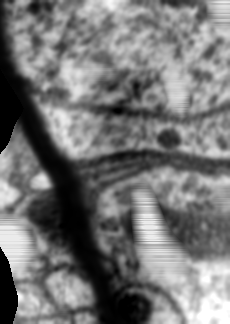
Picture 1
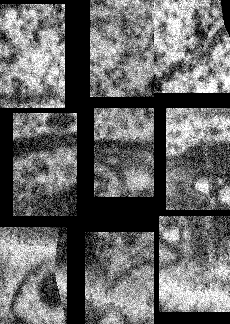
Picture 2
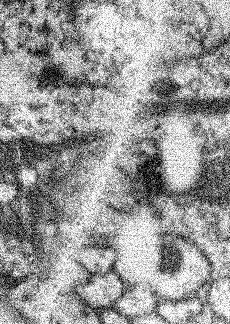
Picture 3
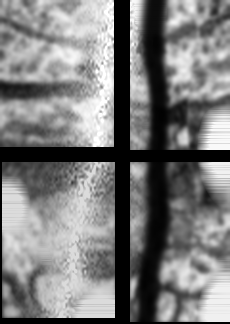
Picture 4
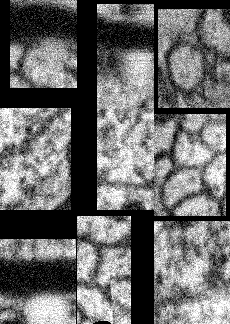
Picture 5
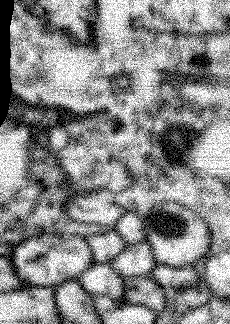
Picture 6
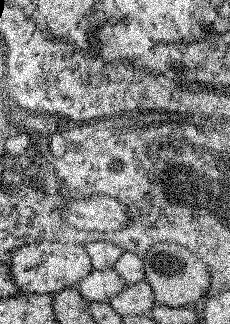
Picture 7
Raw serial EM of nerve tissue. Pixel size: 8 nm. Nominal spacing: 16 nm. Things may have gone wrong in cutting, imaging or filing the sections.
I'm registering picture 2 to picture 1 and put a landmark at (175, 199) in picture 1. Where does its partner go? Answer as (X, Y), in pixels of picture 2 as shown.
(57, 181)

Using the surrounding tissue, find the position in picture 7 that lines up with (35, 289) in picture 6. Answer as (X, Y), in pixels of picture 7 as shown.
(34, 297)

